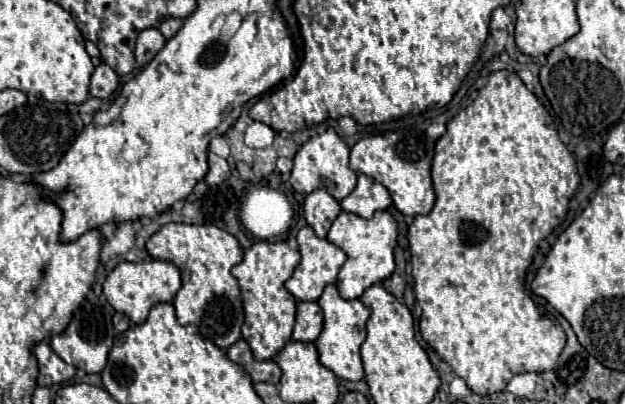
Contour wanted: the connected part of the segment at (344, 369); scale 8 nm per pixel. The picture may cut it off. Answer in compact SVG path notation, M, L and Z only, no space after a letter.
M334 284L326 286L320 300L318 300L322 312L324 312L324 330L316 340L316 348L320 354L322 366L332 370L338 378L344 380L362 380L364 378L364 366L360 358L360 346L366 340L366 322L370 320L370 310L362 304L362 300L344 300L338 294L338 288Z

